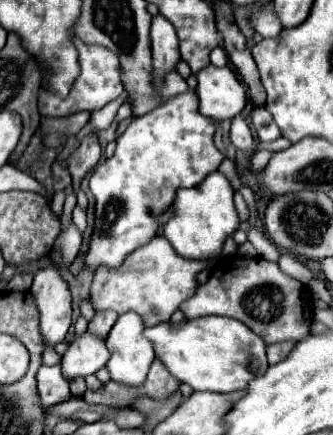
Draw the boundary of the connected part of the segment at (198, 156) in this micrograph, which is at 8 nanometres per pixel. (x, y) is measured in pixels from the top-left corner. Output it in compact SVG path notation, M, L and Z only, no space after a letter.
M194 91L172 97L166 105L154 109L148 115L134 117L126 131L116 139L116 151L110 159L96 165L90 177L90 191L96 197L96 225L86 253L86 267L94 269L98 265L118 267L128 253L150 241L158 231L156 217L164 213L174 199L176 189L198 185L208 173L216 171L224 155L214 147L214 121L198 113L198 97Z

